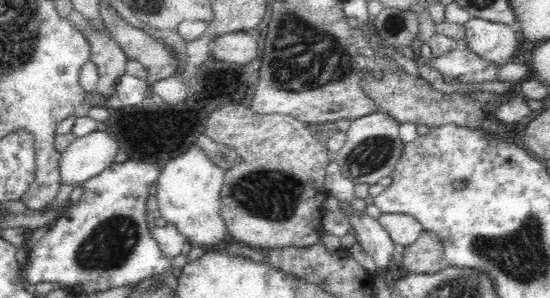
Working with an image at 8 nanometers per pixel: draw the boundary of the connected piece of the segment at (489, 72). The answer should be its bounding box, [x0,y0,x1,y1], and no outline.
[431,47,500,83]

